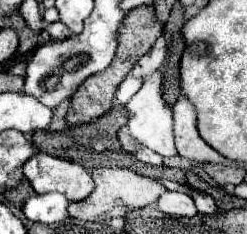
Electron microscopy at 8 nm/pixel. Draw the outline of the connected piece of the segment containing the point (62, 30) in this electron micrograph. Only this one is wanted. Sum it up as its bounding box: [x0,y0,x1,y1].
[46,22,72,40]

